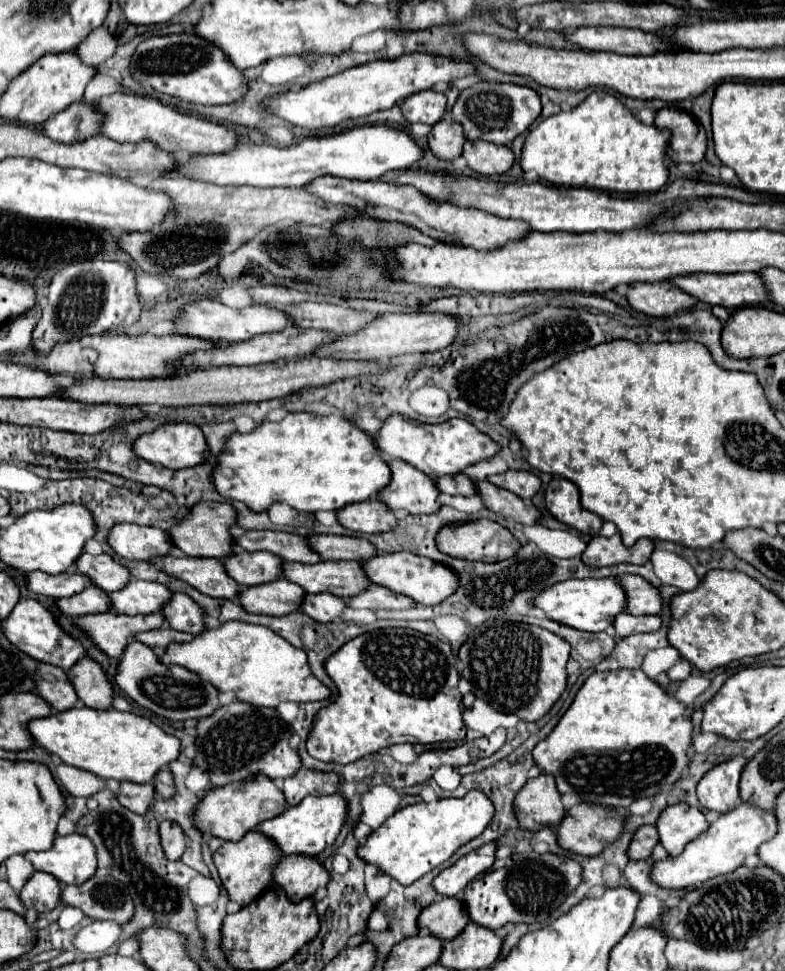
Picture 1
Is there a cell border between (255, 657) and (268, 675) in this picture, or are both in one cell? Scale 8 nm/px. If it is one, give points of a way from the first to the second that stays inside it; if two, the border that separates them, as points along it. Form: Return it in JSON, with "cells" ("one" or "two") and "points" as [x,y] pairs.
{"cells":"one","points":[[262,665]]}

